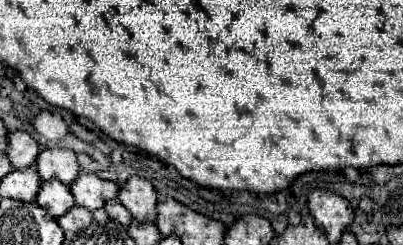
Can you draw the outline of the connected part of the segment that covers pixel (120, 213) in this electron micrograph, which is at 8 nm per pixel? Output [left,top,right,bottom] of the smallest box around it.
[106,199,132,227]

